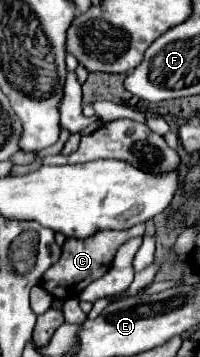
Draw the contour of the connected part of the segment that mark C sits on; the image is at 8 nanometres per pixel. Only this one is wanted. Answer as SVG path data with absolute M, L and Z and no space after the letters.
M136 224L128 230L96 232L96 236L90 236L88 240L66 240L62 246L60 260L54 266L50 266L46 270L46 274L42 276L42 288L48 290L58 300L66 300L66 298L80 294L86 284L102 278L110 270L114 254L120 244L124 244L126 240L130 240L134 236L142 236L142 234L144 234L144 224Z

